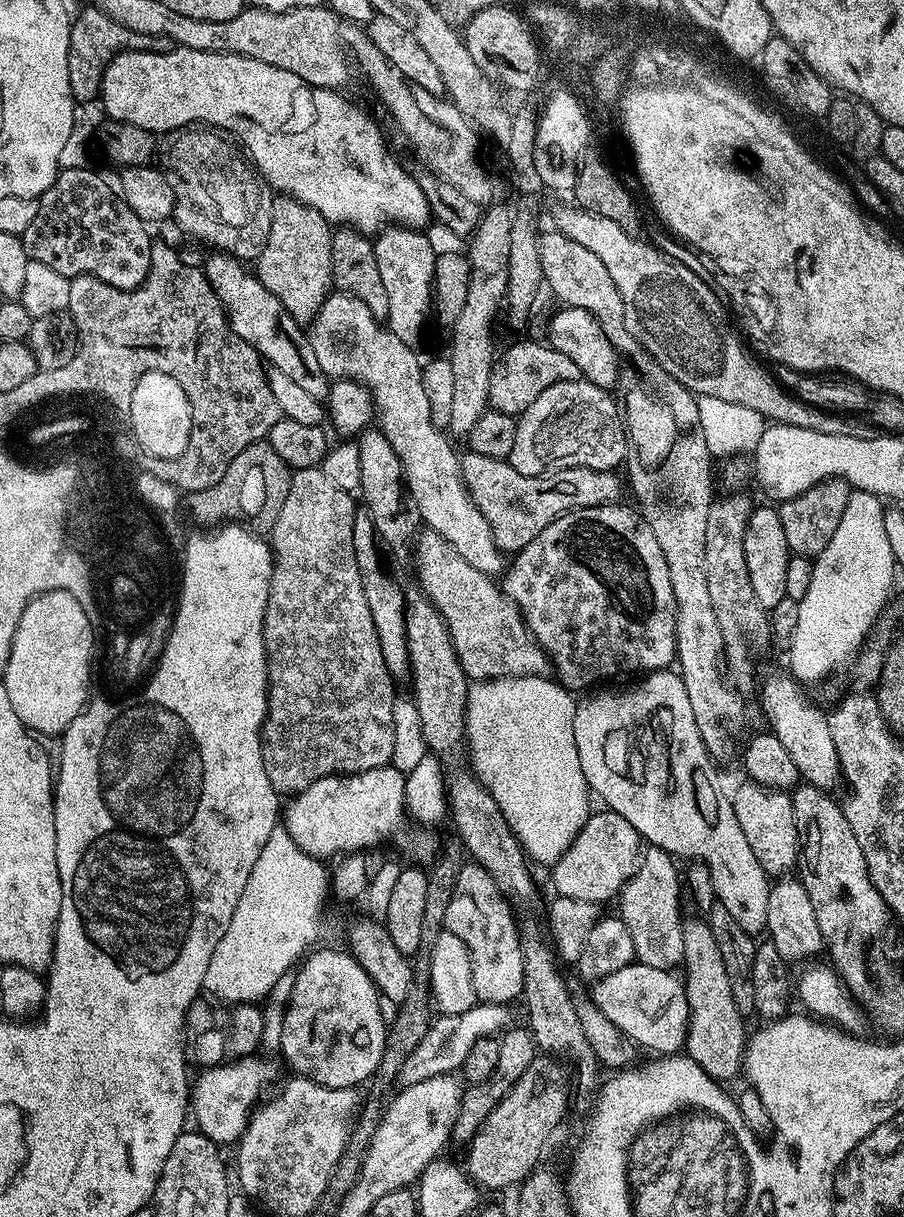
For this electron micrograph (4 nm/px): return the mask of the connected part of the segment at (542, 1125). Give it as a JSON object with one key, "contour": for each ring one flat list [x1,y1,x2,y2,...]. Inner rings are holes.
{"contour":[[543,1059,530,1062,526,1074,522,1074,522,1078,518,1078,518,1082,514,1082,512,1089,500,1099,498,1106,490,1110,467,1145,468,1175,484,1190,508,1188,527,1180,541,1163,544,1143,559,1126,567,1108,568,1096,552,1081,551,1074,544,1072]]}

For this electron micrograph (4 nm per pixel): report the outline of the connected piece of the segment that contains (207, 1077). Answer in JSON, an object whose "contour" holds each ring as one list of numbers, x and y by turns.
{"contour":[[236,1058,233,1064,224,1062,212,1067,205,1067,200,1077,195,1077,190,1088,190,1112,196,1115,195,1127,203,1136,210,1138,221,1146,235,1145,248,1124,249,1116,256,1108,258,1101,265,1095,264,1087,276,1076,276,1068,268,1060,252,1060,253,1058]]}

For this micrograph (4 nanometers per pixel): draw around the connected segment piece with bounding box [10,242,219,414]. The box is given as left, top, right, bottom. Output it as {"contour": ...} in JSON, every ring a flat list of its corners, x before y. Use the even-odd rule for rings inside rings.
{"contour":[[156,242,152,245,148,276,134,291,124,292,96,276,73,276,69,288,66,312,75,324,77,348,64,367,39,369,28,381,10,390,14,414,16,408,42,398,48,392,96,388,116,374,130,374,137,380,143,375,140,366,152,367,152,364,162,366,160,372,172,376,184,388,187,397,192,396,192,388,196,388,196,368,188,368,192,360,180,356,183,352,180,344,186,344,188,340,200,344,198,318,204,320,208,304,219,304,208,279,197,265,195,268,180,260,170,245]]}

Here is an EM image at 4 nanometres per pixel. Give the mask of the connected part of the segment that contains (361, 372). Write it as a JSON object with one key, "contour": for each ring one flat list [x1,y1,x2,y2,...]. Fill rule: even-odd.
{"contour":[[339,290,333,291,324,299,318,314,307,325,306,331,310,346,314,346,318,366,322,366,322,370,329,378,356,380,372,395,378,426,399,458,405,489,409,499,415,501,421,521,431,531,442,534,454,546,454,550,470,563,470,566,491,577,501,575,506,566,505,555,494,542,489,522,478,510,477,504,468,496,468,490,460,476,459,457,457,452,452,450,448,442,449,437,433,423,430,404,424,390,423,365,421,360,418,360,413,345,403,342,381,321,373,318,368,307,357,296,350,296,347,292]]}

